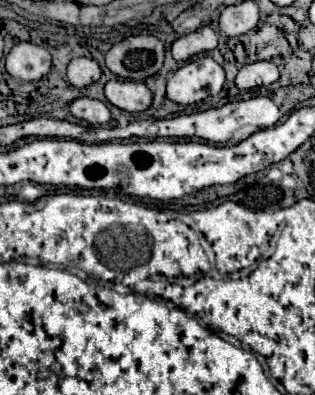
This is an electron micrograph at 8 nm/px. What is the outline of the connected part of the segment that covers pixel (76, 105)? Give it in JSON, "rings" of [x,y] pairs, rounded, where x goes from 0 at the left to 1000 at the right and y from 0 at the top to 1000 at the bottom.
{"rings":[[[248,246],[222,261],[222,286],[241,301],[279,306],[286,316],[330,316],[349,306],[349,276],[305,251],[286,246]]]}

